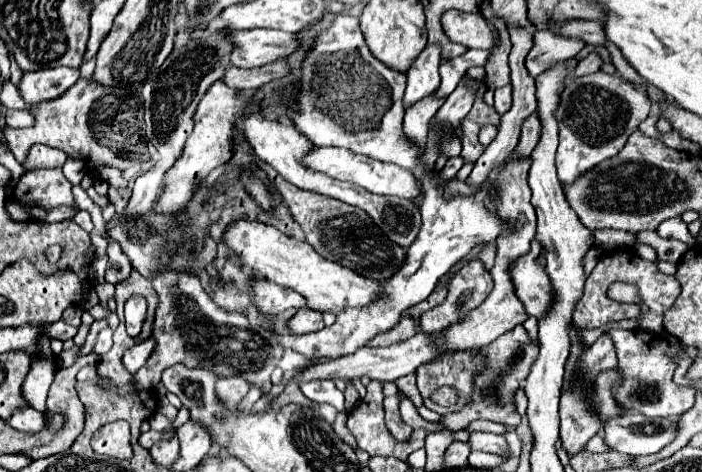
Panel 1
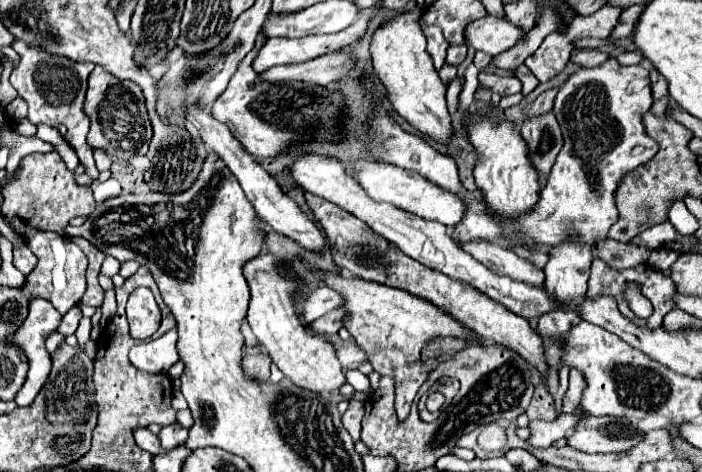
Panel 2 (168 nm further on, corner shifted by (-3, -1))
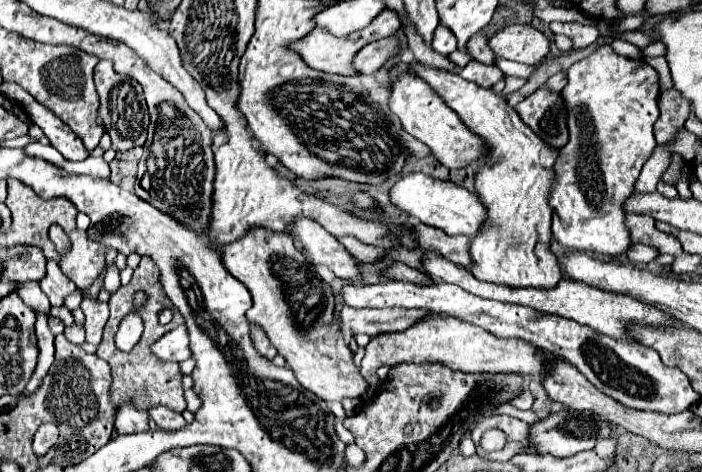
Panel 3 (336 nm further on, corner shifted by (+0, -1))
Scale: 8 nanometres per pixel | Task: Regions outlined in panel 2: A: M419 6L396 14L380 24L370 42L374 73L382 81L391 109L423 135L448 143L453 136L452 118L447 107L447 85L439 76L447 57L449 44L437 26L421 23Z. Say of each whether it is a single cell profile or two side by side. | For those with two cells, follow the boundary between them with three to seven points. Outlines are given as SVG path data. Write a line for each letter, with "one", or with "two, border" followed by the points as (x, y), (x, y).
A: two, border (421, 23), (420, 27), (426, 38), (425, 50), (431, 58), (433, 66), (438, 71)

